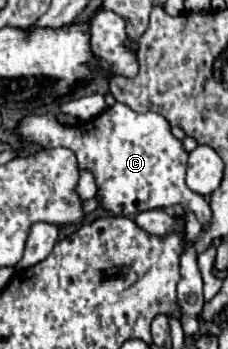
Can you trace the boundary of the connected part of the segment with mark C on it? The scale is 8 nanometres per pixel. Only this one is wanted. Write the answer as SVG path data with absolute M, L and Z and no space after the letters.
M116 103L114 107L108 107L104 113L100 113L98 117L78 123L78 125L64 125L56 119L54 113L46 113L46 115L28 115L22 117L20 123L16 125L16 135L28 143L36 143L42 149L56 149L56 147L66 147L76 155L78 161L78 169L80 171L90 171L94 175L98 193L96 199L100 203L100 209L110 211L114 215L134 215L140 213L142 209L166 209L172 207L176 203L182 203L184 207L188 207L200 221L202 229L210 227L210 219L212 219L212 209L208 205L208 201L190 191L186 187L186 159L188 153L182 147L182 141L176 139L170 133L170 123L158 115L158 113L134 113L128 105L124 103Z

